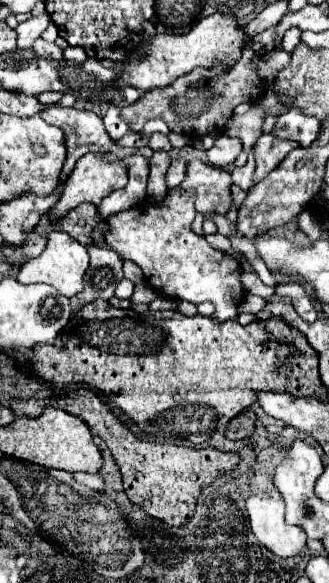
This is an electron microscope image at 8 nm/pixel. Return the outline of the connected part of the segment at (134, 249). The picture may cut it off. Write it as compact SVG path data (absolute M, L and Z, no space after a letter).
M172 188L168 190L166 200L158 206L140 204L110 216L104 238L122 258L132 260L142 268L146 284L150 284L158 294L188 300L192 304L208 300L216 308L214 318L218 322L236 320L238 304L244 298L244 288L240 282L242 266L230 254L212 248L204 236L192 232L190 224L194 214L192 192Z

